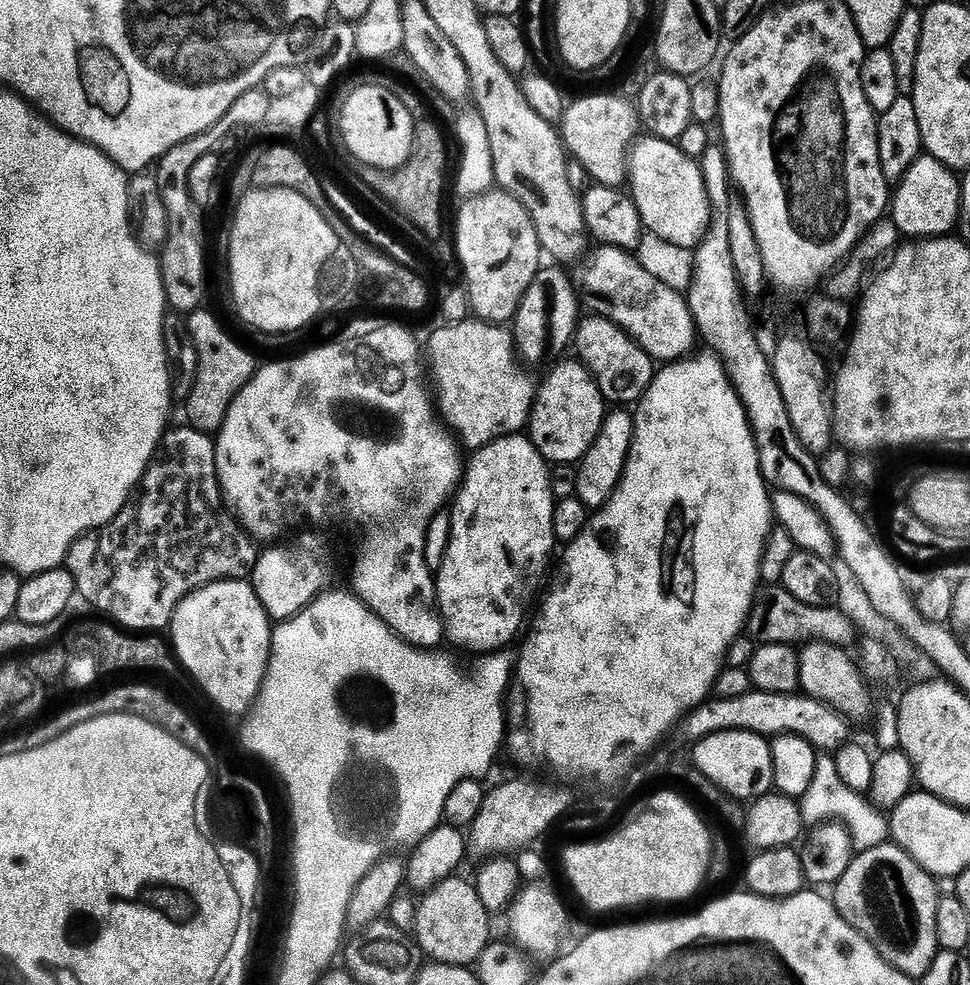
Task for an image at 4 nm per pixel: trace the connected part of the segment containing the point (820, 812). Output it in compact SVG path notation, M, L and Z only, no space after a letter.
M819 751L816 758L814 777L799 803L805 827L814 830L821 825L841 823L846 824L851 833L857 834L861 831L864 834L872 834L871 845L887 843L891 839L889 817L885 813L879 812L874 804L866 801L861 793L854 791L840 779L836 759L831 753Z

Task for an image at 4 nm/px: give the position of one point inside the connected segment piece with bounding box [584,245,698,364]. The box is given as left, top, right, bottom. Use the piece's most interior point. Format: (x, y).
(617, 286)

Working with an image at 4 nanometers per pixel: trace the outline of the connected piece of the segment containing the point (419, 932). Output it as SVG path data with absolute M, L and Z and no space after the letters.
M460 879L443 880L419 901L414 940L429 961L466 968L479 961L493 936L490 914L478 898L475 883Z

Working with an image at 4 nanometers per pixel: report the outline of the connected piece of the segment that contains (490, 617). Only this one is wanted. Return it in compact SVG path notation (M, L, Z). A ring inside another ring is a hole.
M527 435L500 436L484 448L475 449L471 456L472 461L467 461L462 483L450 508L450 546L442 566L434 573L436 607L440 610L449 645L457 644L475 654L491 654L507 649L508 643L516 635L519 637L525 627L524 615L548 572L552 551L558 548L554 534L557 497L552 496L549 461L532 445Z

